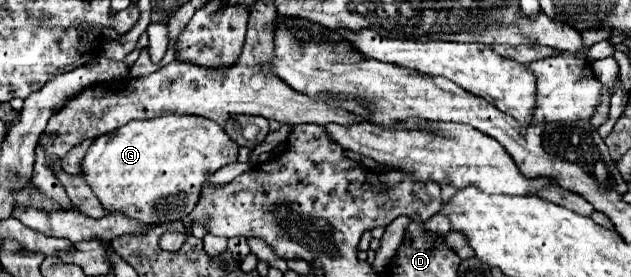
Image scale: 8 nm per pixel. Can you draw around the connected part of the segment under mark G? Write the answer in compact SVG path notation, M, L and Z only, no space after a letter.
M159 116L155 120L133 120L123 128L97 138L81 162L81 176L91 186L107 212L123 212L123 216L139 224L165 224L183 220L199 202L205 180L219 168L237 160L237 144L229 140L225 130L201 116Z

